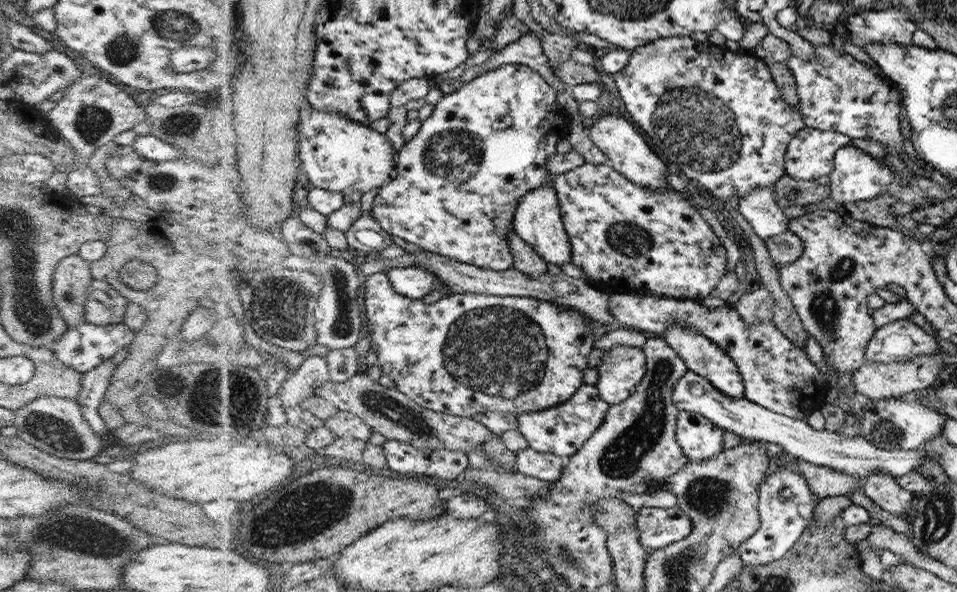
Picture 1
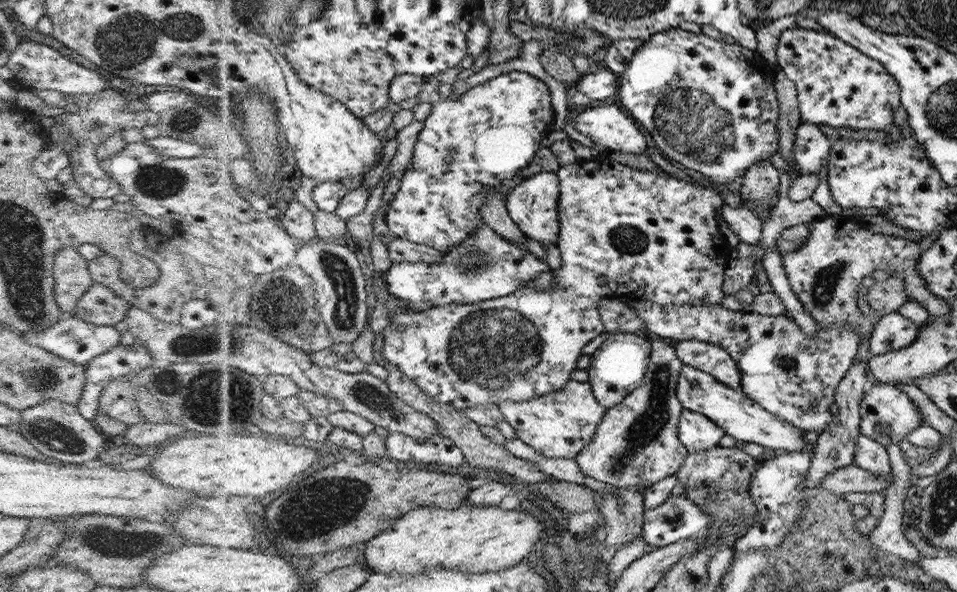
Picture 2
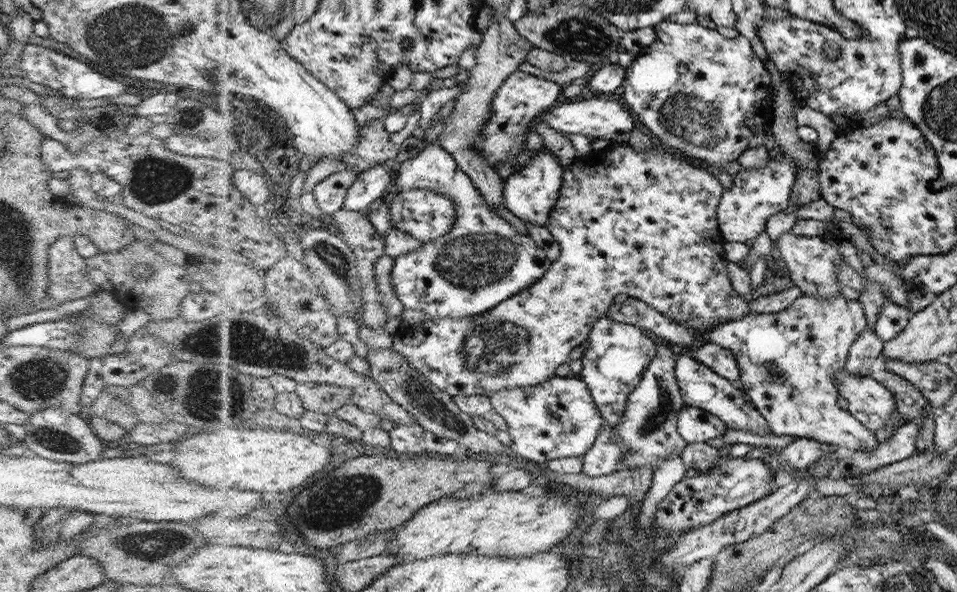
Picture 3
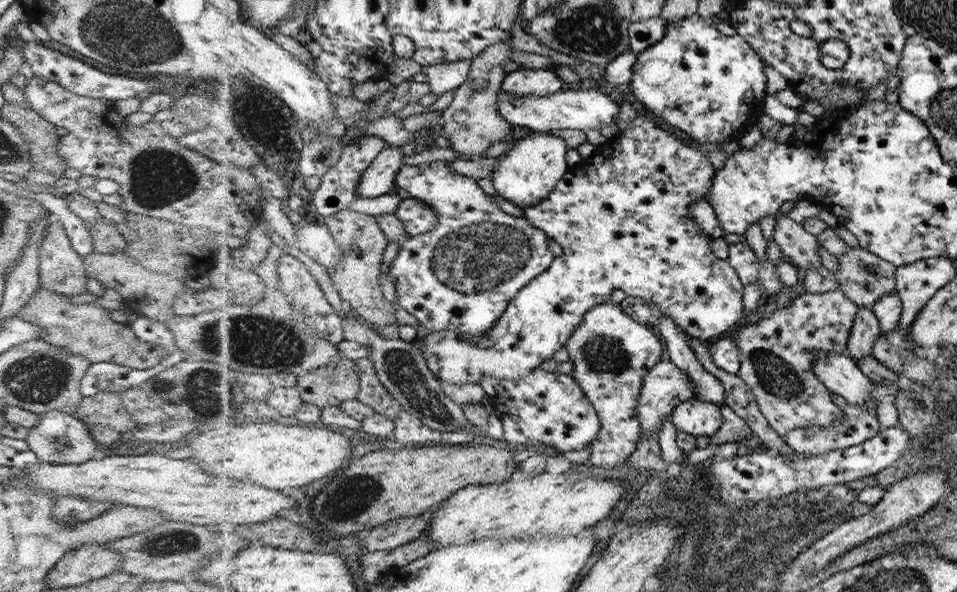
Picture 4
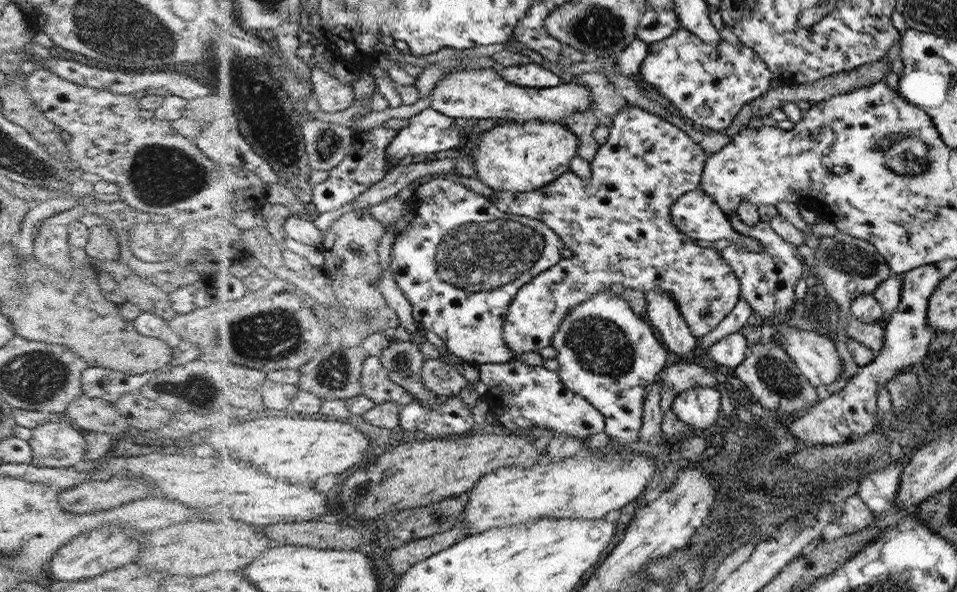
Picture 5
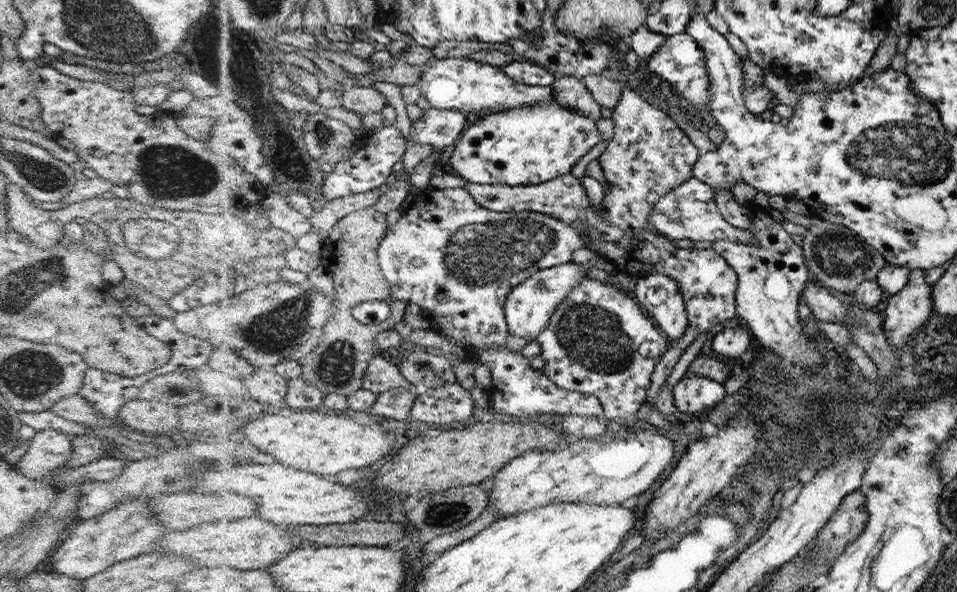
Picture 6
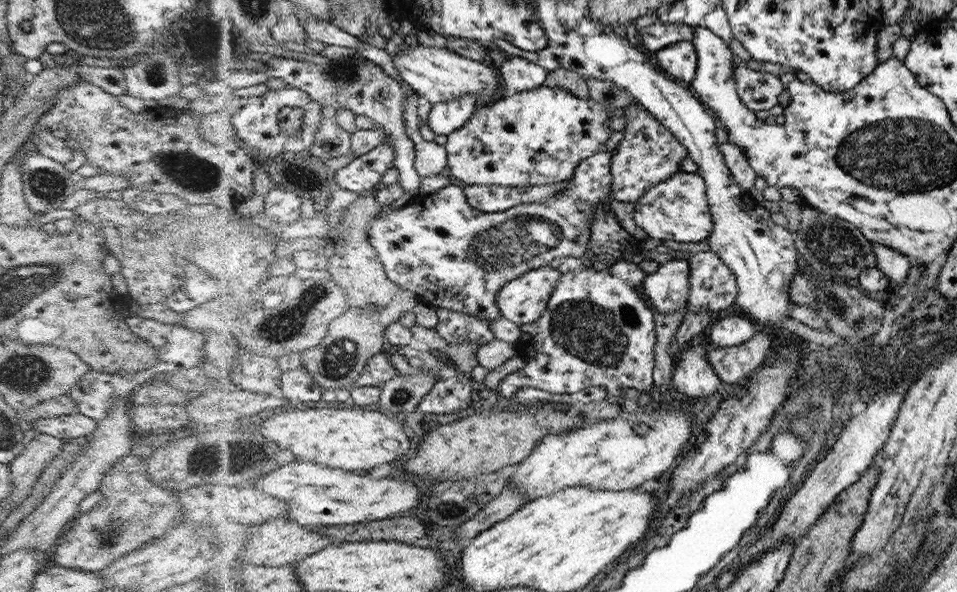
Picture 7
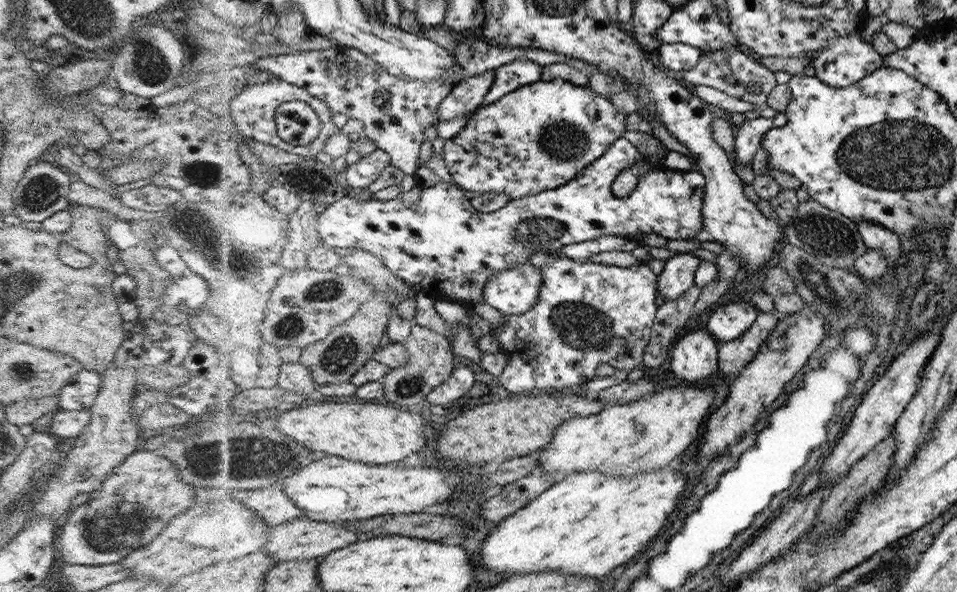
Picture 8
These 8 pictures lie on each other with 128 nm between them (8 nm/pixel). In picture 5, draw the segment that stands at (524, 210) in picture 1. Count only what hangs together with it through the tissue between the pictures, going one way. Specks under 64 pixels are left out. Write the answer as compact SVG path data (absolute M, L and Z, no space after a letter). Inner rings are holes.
M508 121L491 130L479 129L469 154L474 158L477 179L501 192L530 192L546 187L571 171L571 160L579 155L579 136L560 121L519 123Z

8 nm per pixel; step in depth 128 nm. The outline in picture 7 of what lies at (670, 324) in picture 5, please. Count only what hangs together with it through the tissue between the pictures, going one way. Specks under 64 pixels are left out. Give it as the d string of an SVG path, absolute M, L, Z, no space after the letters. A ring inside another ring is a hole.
M675 259L661 264L654 273L647 274L642 293L656 310L672 313L683 310L690 299L691 265L687 260Z

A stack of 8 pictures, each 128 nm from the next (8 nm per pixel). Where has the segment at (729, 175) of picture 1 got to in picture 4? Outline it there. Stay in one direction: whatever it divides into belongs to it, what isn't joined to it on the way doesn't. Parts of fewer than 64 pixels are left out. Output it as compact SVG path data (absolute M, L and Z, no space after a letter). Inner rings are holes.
M696 12L692 16L674 20L674 22L668 21L664 38L640 52L639 58L636 59L635 62L634 71L632 72L631 91L632 94L634 94L634 102L642 109L641 112L649 116L657 116L664 124L670 124L670 126L682 130L682 132L688 134L690 138L694 138L694 140L697 140L705 146L724 146L730 140L740 140L743 134L746 133L744 132L744 126L742 126L742 124L744 124L748 118L756 118L756 114L758 114L758 110L760 110L760 106L762 106L762 100L764 100L764 96L766 96L766 74L764 74L764 64L762 64L762 60L760 60L760 55L748 44L747 40L744 40L744 37L738 34L727 36L720 33L715 25L712 25L707 19L702 18L699 13Z

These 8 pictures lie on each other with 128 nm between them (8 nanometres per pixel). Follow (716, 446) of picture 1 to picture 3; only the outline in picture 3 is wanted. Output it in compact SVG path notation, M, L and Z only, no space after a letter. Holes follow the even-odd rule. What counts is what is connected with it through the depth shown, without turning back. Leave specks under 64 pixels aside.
M684 406L678 413L678 431L687 443L705 443L710 438L719 438L727 428L719 416L698 407Z

